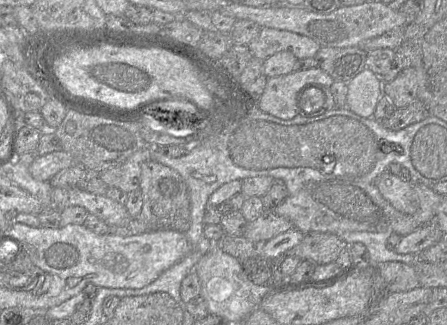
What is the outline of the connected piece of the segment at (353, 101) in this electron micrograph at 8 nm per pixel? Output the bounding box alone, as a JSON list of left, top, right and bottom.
[347,68,383,118]

